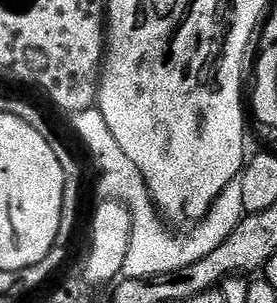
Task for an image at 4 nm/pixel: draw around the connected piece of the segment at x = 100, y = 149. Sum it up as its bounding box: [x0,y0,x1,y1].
[72,106,232,278]

